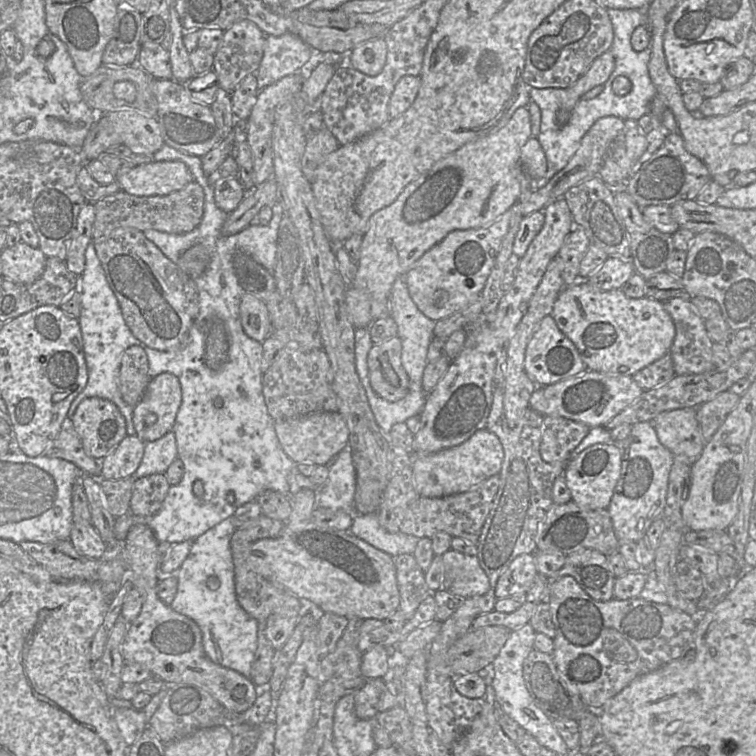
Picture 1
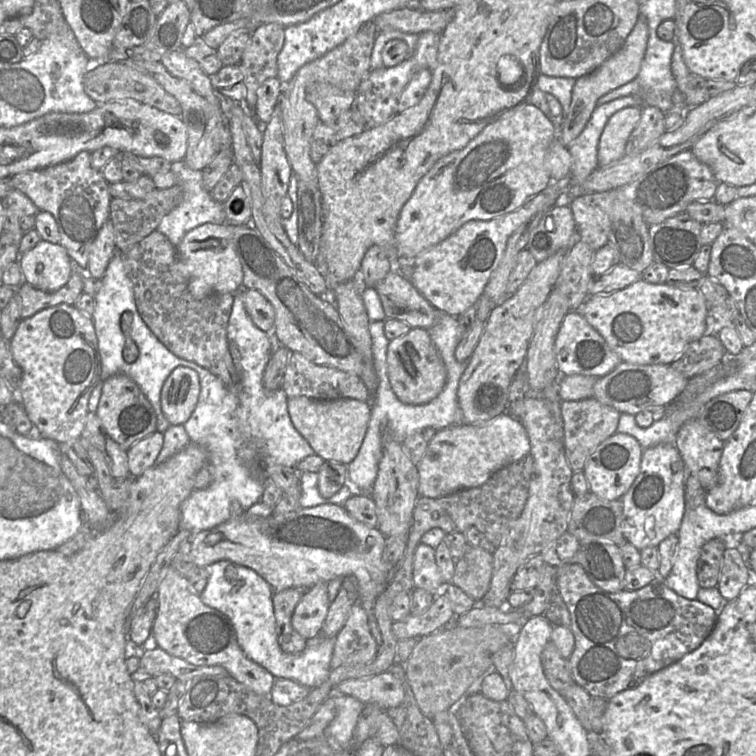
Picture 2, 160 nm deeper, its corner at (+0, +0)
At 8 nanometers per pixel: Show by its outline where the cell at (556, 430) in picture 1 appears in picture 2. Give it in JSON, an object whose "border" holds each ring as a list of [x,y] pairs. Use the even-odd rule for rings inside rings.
{"border":[[[590,397],[578,401],[562,401],[563,447],[569,467],[575,473],[582,471],[587,458],[595,448],[617,432],[621,413]]]}

